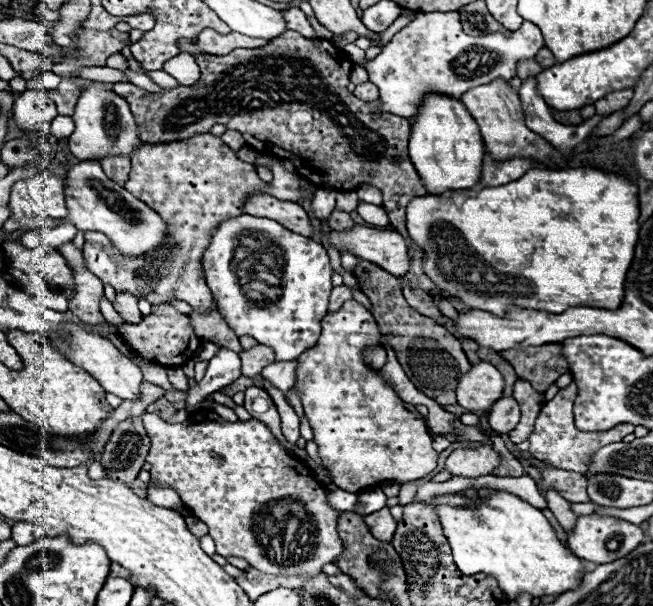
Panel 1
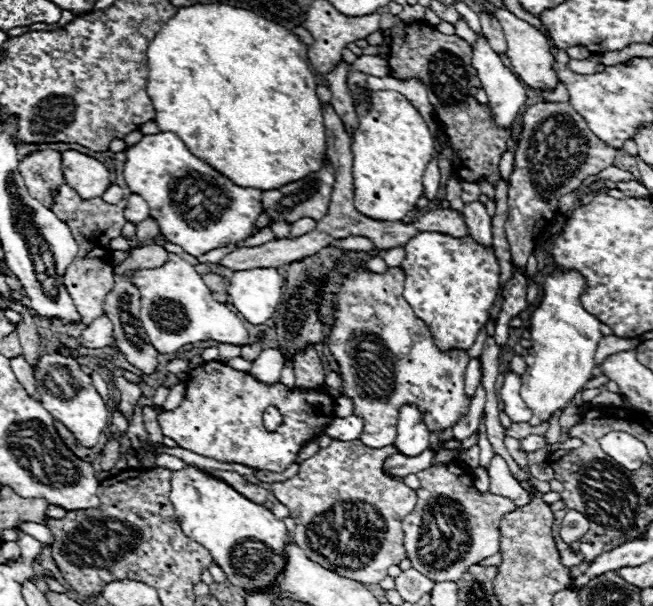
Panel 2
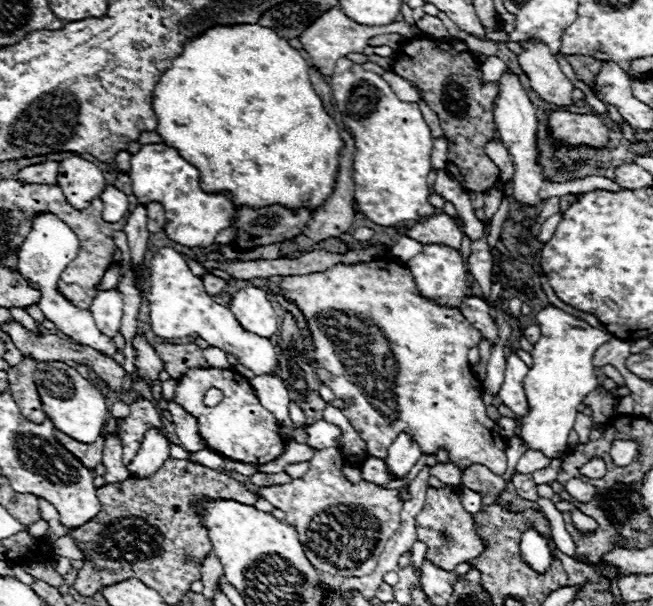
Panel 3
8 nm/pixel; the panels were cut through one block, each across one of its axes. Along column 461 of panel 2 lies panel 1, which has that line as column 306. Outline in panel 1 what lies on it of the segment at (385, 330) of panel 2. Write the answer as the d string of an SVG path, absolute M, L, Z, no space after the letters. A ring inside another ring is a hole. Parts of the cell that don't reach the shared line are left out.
M346 300L336 312L324 316L322 334L316 348L310 348L298 358L296 366L296 392L302 398L304 416L314 430L314 442L320 448L320 458L330 470L334 484L346 492L360 492L366 486L380 484L384 480L412 482L434 472L438 452L430 446L432 434L424 420L418 420L396 394L392 384L384 380L382 372L364 362L364 352L380 346L380 330L374 316L356 300Z

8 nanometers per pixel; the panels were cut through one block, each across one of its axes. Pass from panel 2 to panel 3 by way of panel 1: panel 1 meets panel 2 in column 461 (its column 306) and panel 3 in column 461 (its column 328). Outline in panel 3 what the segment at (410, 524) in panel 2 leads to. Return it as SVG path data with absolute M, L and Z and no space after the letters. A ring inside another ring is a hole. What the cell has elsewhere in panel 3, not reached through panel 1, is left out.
M444 486L440 490L428 488L424 508L416 516L416 534L418 534L418 540L428 546L426 558L436 562L436 566L448 572L454 572L458 564L472 560L484 552L484 544L478 538L474 524L472 524L472 514L468 514L462 508L460 498L452 486Z

